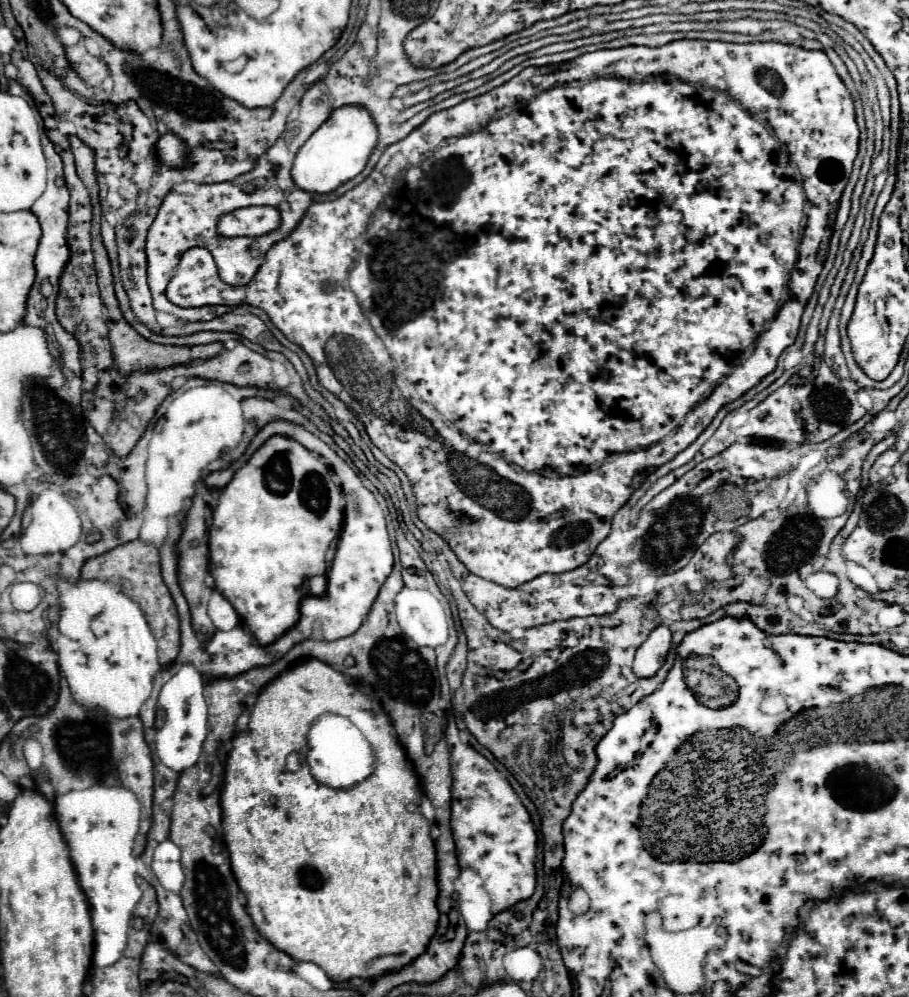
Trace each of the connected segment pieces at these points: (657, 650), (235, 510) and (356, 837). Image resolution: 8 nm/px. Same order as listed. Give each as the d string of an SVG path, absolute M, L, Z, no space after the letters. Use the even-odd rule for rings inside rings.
M658 625L650 637L638 647L634 657L634 673L636 677L652 677L664 663L666 653L670 649L672 633L666 625Z
M270 437L244 467L240 467L232 481L218 489L218 503L212 513L210 535L210 571L216 579L216 589L234 605L242 621L250 627L260 645L276 641L286 629L298 623L302 585L312 575L326 573L326 551L330 541L340 535L344 517L344 499L340 483L324 461L310 453L290 437Z
M306 659L298 665L292 665L290 669L282 671L274 681L270 681L270 685L262 687L258 701L250 711L248 729L234 733L232 751L226 761L224 787L222 787L222 795L220 795L222 829L224 829L226 847L230 851L232 873L234 873L240 889L246 895L246 909L248 909L254 925L262 933L262 937L266 937L276 949L288 953L296 961L316 963L318 967L322 967L326 971L328 977L332 977L332 981L348 981L352 977L372 979L372 977L384 975L388 971L398 971L408 965L410 961L414 961L418 955L422 955L426 951L426 945L428 945L430 937L434 935L436 923L438 923L438 909L436 909L438 887L436 887L436 851L434 851L434 841L430 837L430 821L418 811L420 803L422 803L422 791L418 787L418 779L408 767L406 751L398 743L390 717L378 705L366 709L362 693L356 689L356 685L352 681L346 679L346 675L342 675L340 671L336 671L332 665L328 665L324 661ZM304 749L306 749L304 761L308 767L302 765L296 773L286 771L286 757L290 753L300 753Z

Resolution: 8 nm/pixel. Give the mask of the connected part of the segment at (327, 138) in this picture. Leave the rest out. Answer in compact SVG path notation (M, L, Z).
M362 105L338 107L298 151L292 165L292 179L304 191L328 193L356 177L378 143L378 129L370 111Z

